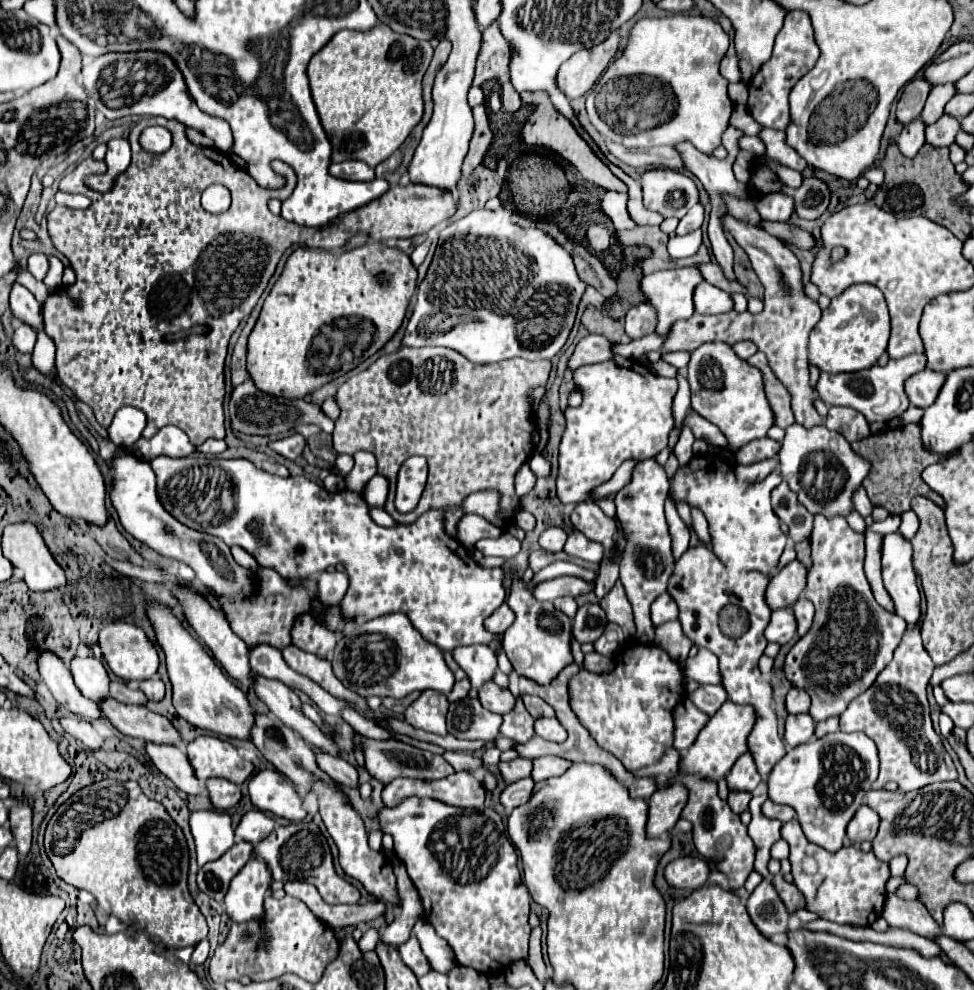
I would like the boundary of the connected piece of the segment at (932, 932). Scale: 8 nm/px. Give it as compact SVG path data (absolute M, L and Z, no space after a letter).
M889 894L881 918L885 918L891 928L905 928L925 938L935 938L937 934L943 934L943 930L935 924L935 920L929 916L927 908L919 900L905 902Z

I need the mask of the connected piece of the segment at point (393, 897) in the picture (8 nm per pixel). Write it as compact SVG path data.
M315 782L313 784L313 792L319 800L319 812L323 816L323 822L331 834L331 838L335 840L337 848L339 848L339 864L341 868L357 878L369 894L377 896L379 900L385 900L389 904L399 904L399 894L395 888L395 874L393 874L393 866L389 862L389 858L383 852L373 852L367 844L367 832L363 826L363 820L359 818L359 814L355 812L355 808L347 802L345 792L337 790L337 788L329 788L329 784L325 782Z

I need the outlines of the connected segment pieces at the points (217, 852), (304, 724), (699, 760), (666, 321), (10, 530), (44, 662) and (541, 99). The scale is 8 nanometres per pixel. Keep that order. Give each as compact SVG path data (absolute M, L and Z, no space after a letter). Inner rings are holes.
M217 810L191 812L189 824L195 838L199 866L221 858L233 846L233 826L229 814Z
M255 676L251 688L269 706L271 714L277 720L281 720L285 726L289 726L293 732L297 732L309 746L329 752L333 756L341 756L335 740L329 738L313 720L309 720L303 714L301 700L289 686L285 686L279 680L267 680L267 678Z
M725 702L705 724L705 728L701 730L699 738L693 742L693 746L681 756L679 760L679 770L673 778L659 782L657 780L657 788L667 788L673 786L677 782L681 782L681 778L685 776L703 776L709 778L711 782L719 782L723 776L727 776L729 768L733 766L733 762L747 752L745 740L753 728L753 720L755 720L755 712L749 706L737 706L733 702Z
M695 266L661 270L641 280L641 294L657 314L655 334L665 336L669 328L693 314L693 288L701 282Z
M17 522L17 524L9 524L5 530L3 530L3 554L5 558L15 566L15 568L21 568L23 574L25 574L25 582L27 586L33 590L33 592L39 592L39 590L51 590L51 588L59 588L59 586L65 586L67 584L67 578L65 578L65 572L63 568L55 562L53 554L49 552L43 536L39 534L37 526L31 524L31 522Z
M41 652L37 658L37 670L41 674L41 682L47 686L51 696L69 712L79 714L87 720L95 720L101 716L97 704L77 690L69 668L63 664L59 656L53 652Z
M521 94L521 100L533 108L531 114L529 114L529 118L525 120L525 124L523 124L523 128L521 128L521 140L523 140L527 146L547 148L547 150L559 154L563 160L567 160L571 166L575 166L577 172L579 172L585 180L589 180L589 182L593 182L593 184L597 184L597 186L601 186L601 188L605 188L605 190L627 192L625 184L623 184L619 178L615 178L615 176L609 172L609 168L591 152L591 148L585 144L585 140L583 140L583 138L577 134L577 130L571 126L571 122L565 120L561 114L555 112L555 108L549 104L547 96L543 96L543 94Z

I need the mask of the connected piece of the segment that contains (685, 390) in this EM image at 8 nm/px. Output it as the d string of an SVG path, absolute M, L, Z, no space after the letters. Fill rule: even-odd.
M685 376L677 378L677 382L679 382L679 392L677 392L675 402L673 402L673 416L675 416L675 426L681 428L685 412L689 410L689 384L687 384Z

